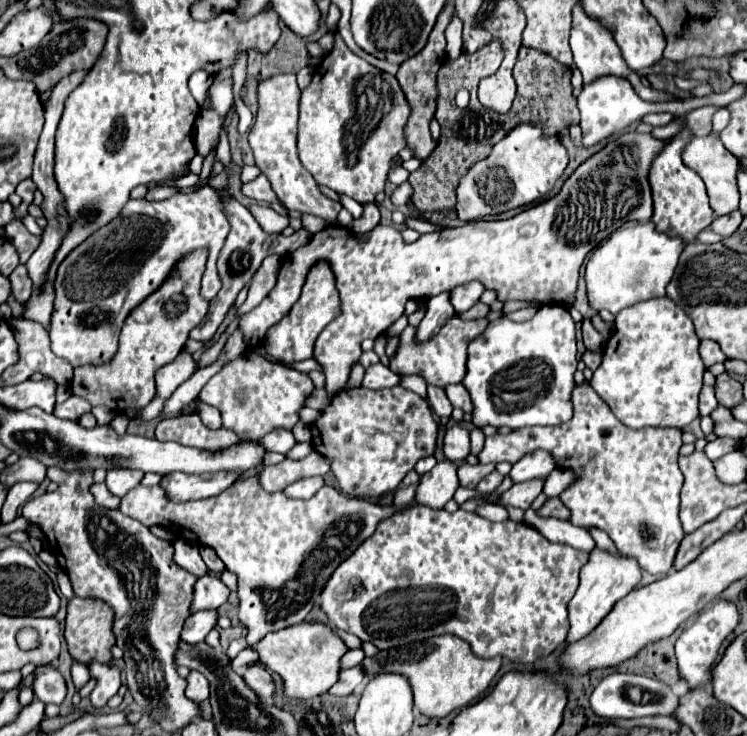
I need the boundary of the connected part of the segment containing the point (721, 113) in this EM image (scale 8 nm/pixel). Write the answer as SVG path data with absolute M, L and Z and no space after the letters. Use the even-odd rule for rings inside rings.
M727 107L719 108L714 114L714 118L712 118L712 124L714 124L714 132L722 132L722 128L726 126L730 121L730 113Z

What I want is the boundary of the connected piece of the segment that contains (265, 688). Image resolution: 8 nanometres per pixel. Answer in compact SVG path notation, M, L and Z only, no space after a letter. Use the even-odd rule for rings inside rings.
M260 664L248 666L248 668L242 672L242 678L244 678L246 684L258 694L258 697L264 704L272 700L272 696L274 696L274 692L276 692L276 686L274 686L274 682L272 682L270 672L268 672L264 666L260 666Z

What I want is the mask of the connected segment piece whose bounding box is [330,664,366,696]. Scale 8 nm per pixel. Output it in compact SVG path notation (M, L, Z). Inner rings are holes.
M362 664L354 666L354 668L350 668L350 670L342 670L338 682L330 688L330 694L334 694L334 696L348 696L348 694L354 692L354 688L356 688L364 678L366 678L366 674L364 674L364 666L362 666Z

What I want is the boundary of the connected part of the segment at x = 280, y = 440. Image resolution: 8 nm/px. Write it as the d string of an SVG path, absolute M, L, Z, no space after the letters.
M272 430L272 432L268 432L268 436L260 438L260 444L264 444L268 448L268 452L286 454L296 444L296 440L294 440L292 432L288 432L288 430Z

